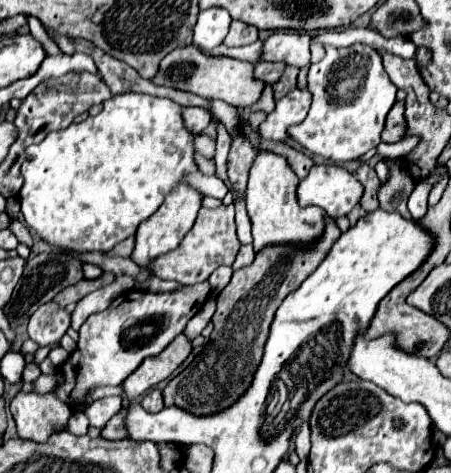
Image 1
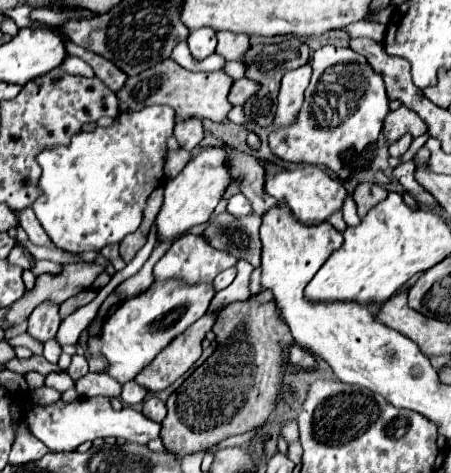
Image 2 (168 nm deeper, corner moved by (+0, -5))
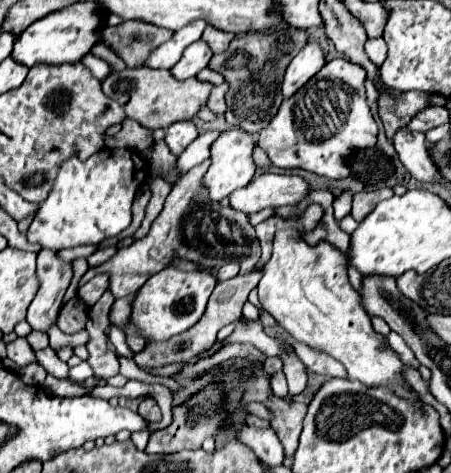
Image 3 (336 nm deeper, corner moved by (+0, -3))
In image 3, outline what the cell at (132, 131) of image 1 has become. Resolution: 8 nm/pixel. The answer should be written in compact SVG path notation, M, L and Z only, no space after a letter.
M104 148L84 162L78 160L78 156L70 156L60 166L52 192L40 204L40 210L26 232L28 242L62 250L82 244L100 244L106 238L118 236L130 226L132 200L148 176L148 160L128 148Z

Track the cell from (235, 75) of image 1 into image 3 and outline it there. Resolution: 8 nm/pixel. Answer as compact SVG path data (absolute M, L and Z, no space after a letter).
M140 66L140 68L132 68L132 70L126 68L122 72L106 76L102 82L104 94L110 96L112 100L116 100L118 104L122 104L128 118L134 118L136 122L140 122L142 126L152 128L152 130L168 128L174 122L196 118L198 110L208 104L212 86L214 84L202 82L198 78L182 82L182 80L176 80L170 70L148 68L148 66Z

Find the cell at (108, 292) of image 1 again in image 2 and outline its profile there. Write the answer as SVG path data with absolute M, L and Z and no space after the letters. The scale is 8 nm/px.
M186 234L176 240L170 250L156 262L154 278L184 278L186 282L212 282L216 274L236 264L236 258L212 250L204 238Z

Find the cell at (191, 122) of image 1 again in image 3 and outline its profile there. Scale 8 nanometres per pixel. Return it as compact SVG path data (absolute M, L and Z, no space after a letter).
M176 122L166 130L166 144L168 148L178 156L190 142L194 142L198 136L194 122Z

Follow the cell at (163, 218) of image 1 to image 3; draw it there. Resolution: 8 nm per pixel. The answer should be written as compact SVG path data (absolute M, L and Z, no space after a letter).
M232 128L228 132L222 132L210 146L210 168L204 174L204 188L208 190L208 198L212 202L220 202L222 198L230 196L236 188L246 186L256 170L256 164L252 160L252 148L256 144L256 136L240 130L240 128Z

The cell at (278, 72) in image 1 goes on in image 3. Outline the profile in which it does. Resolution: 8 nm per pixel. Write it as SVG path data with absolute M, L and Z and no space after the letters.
M224 82L224 84L220 84L220 86L216 86L212 90L210 100L208 100L208 108L212 112L216 112L216 114L224 114L226 112L226 100L224 100L226 92L228 92L228 82Z

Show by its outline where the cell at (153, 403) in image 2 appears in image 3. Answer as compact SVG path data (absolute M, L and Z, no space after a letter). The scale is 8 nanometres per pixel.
M144 398L140 402L140 408L138 408L138 414L144 416L148 422L160 422L162 420L162 414L160 414L160 408L156 404L154 398Z

